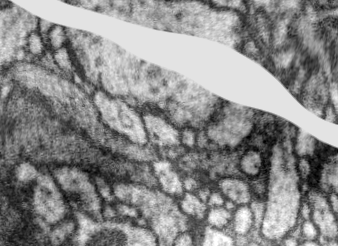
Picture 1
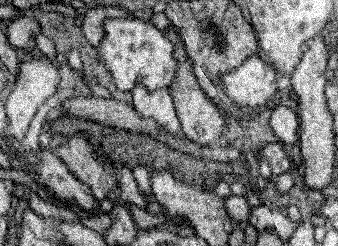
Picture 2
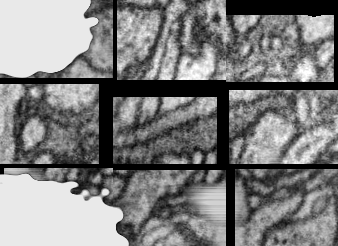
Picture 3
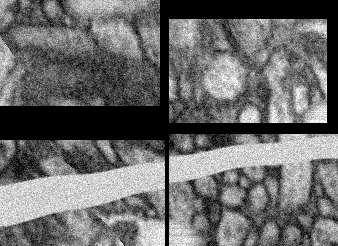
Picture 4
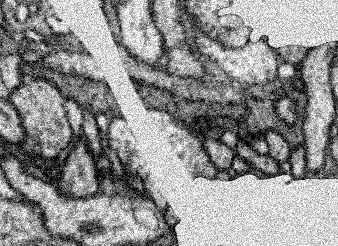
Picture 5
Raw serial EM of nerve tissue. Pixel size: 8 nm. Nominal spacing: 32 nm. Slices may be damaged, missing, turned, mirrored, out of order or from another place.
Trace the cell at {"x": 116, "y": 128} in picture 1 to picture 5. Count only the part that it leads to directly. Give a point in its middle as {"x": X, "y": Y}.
{"x": 139, "y": 35}

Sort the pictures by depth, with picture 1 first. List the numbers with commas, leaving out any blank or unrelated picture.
1, 4, 2, 3, 5

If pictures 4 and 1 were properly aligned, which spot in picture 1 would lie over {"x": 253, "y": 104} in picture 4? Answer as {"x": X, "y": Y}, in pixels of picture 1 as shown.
{"x": 256, "y": 146}

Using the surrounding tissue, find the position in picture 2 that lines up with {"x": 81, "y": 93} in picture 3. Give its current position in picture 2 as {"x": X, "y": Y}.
{"x": 236, "y": 85}

